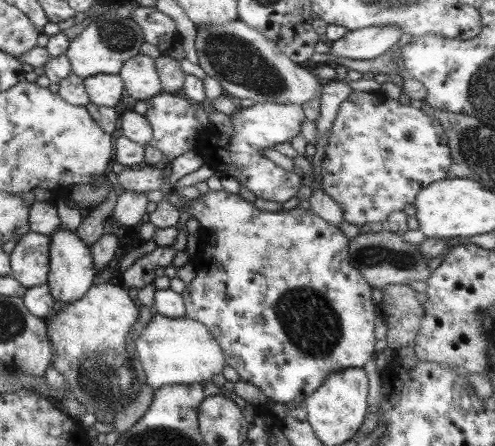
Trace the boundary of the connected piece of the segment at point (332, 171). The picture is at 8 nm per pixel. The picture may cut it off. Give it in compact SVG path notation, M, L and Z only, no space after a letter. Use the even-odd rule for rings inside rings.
M354 91L347 100L341 101L328 131L327 146L320 164L323 193L337 204L343 221L358 228L375 222L385 223L391 212L401 212L406 204L413 204L425 186L447 178L451 155L443 127L409 104L377 96L377 92Z

